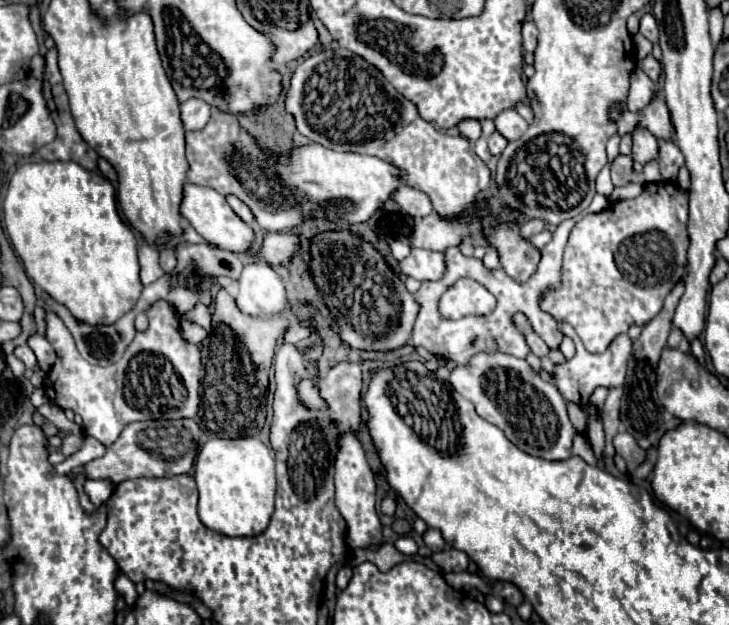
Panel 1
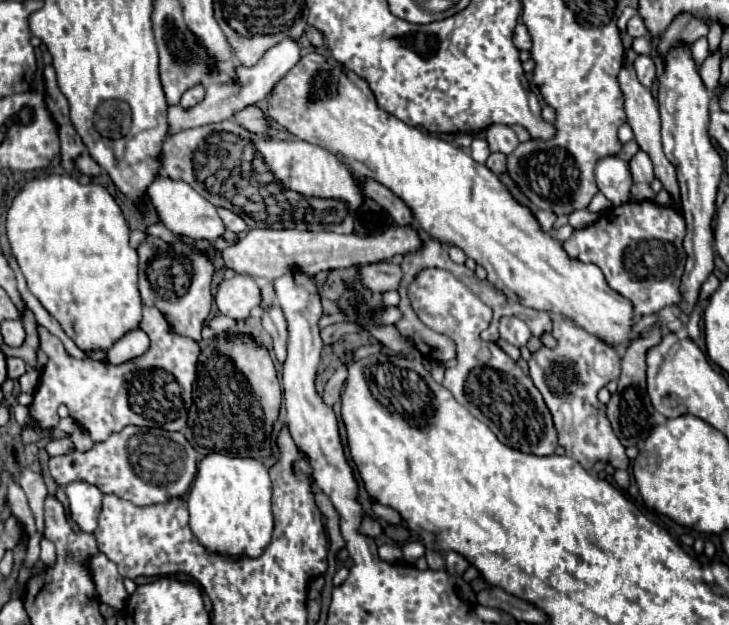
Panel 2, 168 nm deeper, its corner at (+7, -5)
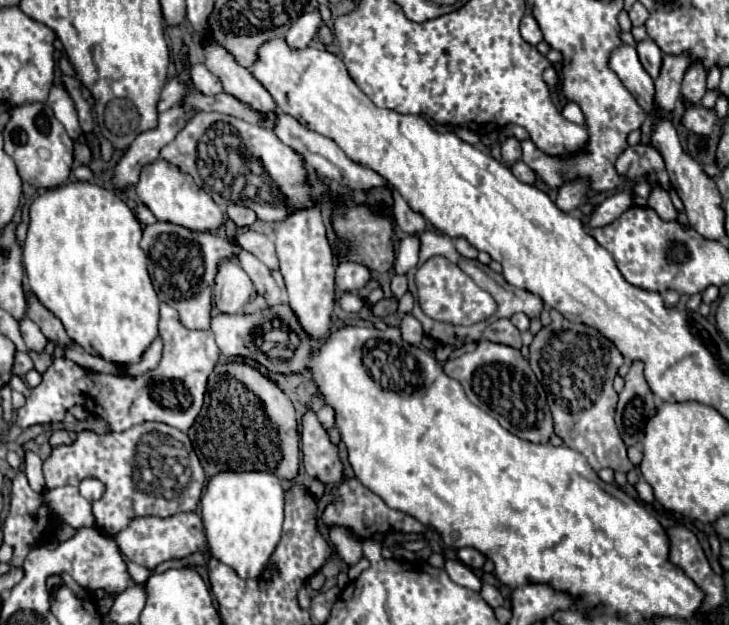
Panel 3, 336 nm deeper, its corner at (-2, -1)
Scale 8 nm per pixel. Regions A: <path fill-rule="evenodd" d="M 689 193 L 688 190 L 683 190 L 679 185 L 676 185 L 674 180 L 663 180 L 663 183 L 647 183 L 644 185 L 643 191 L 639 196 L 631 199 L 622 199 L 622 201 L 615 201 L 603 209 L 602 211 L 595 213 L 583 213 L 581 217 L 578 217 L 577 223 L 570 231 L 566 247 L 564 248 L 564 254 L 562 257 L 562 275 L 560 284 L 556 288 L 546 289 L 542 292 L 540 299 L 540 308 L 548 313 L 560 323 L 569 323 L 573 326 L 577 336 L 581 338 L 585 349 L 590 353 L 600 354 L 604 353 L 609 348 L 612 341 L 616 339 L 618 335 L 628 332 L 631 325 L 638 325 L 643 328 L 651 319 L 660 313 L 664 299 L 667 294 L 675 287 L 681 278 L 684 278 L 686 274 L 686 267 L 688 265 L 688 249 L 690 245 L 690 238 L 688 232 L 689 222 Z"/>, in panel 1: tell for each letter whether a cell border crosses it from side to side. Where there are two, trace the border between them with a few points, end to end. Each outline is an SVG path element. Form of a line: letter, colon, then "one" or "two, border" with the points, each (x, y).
A: one

